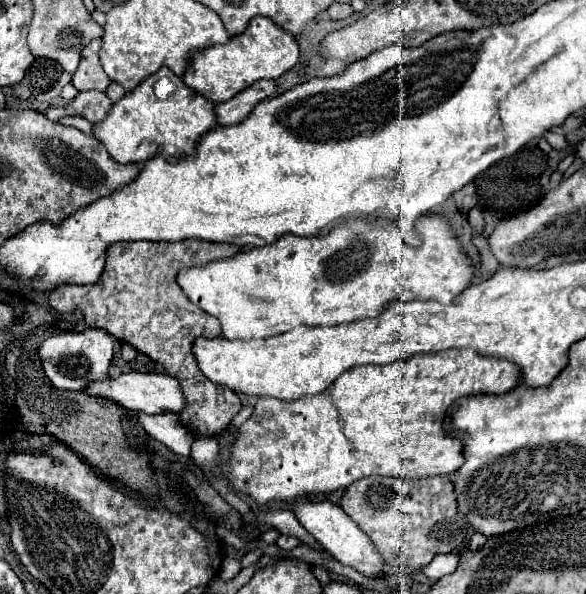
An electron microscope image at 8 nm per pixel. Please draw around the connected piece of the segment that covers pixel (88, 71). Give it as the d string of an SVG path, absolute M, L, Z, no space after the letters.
M94 39L88 47L84 47L80 65L78 65L78 69L72 77L72 85L78 91L90 91L90 89L106 91L108 89L110 79L104 73L102 65L100 65L100 59L98 59L100 47L102 47L102 39Z

